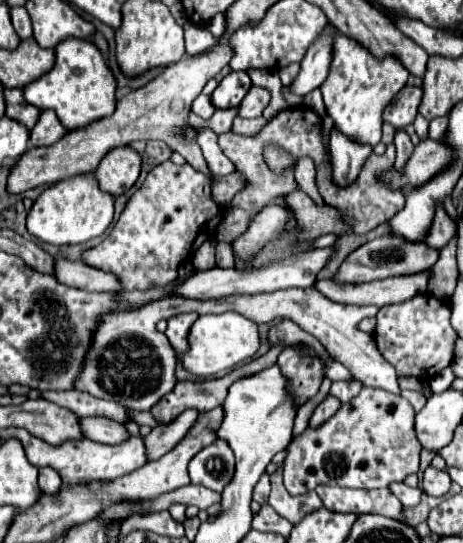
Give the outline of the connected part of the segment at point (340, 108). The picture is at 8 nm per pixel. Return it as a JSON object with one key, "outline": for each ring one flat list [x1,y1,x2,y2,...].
{"outline":[[337,35,333,41,333,59,329,65,329,75,321,85,325,109,331,115,335,129,361,145,375,147,381,141,383,111,393,101,393,97,405,87,407,77,409,71,397,59,373,59,373,55,365,51,365,47,361,47,357,41,345,35]]}

